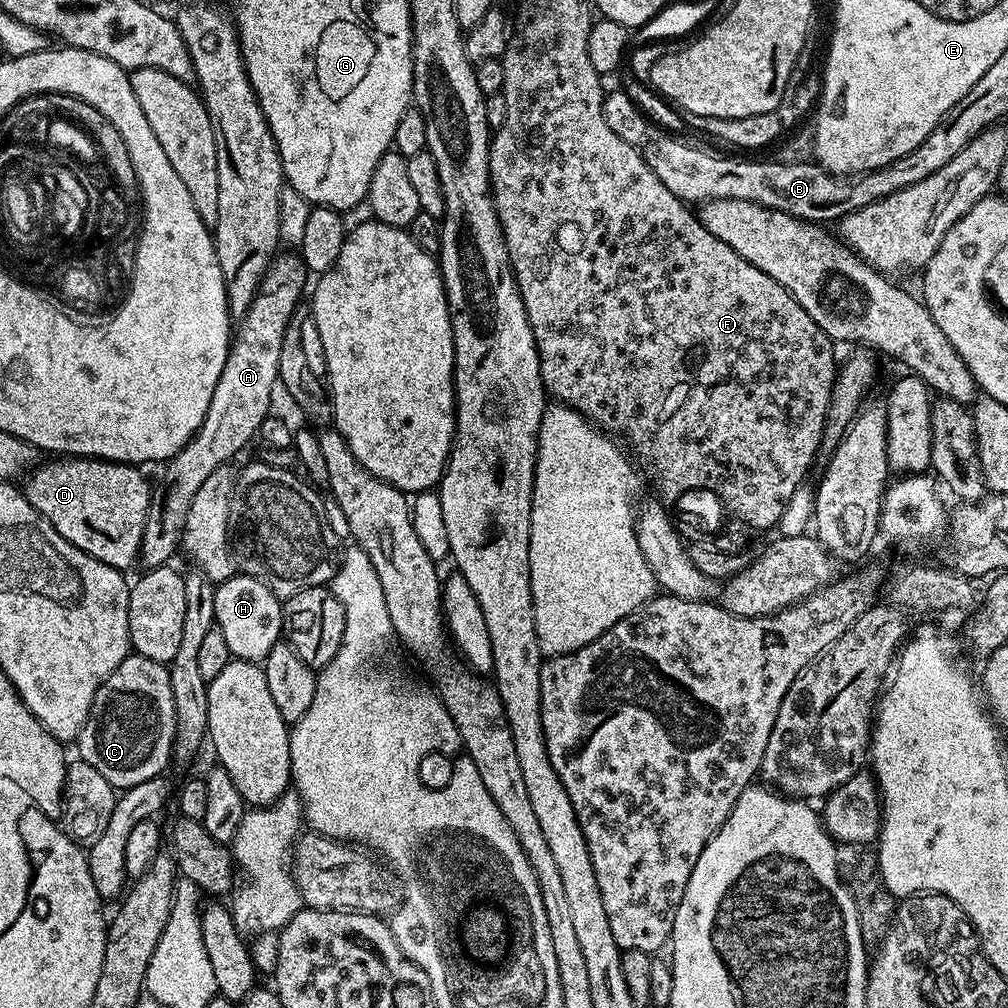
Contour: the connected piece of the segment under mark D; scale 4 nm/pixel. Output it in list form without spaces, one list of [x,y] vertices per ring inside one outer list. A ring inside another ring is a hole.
[[[52,458],[49,464],[37,463],[30,475],[23,481],[24,497],[54,526],[66,542],[78,546],[86,554],[98,558],[106,566],[128,570],[137,563],[142,542],[142,530],[146,526],[148,507],[152,501],[153,489],[148,488],[148,480],[141,469],[134,464],[117,464],[115,460],[97,460],[95,458]]]

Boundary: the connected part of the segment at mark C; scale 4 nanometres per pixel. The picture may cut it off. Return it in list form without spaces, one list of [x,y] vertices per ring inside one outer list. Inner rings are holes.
[[[130,654],[122,663],[114,669],[111,674],[105,678],[98,686],[98,690],[92,699],[92,709],[88,715],[88,721],[84,723],[84,728],[81,730],[78,737],[78,745],[80,744],[79,759],[84,760],[90,766],[94,766],[94,770],[98,770],[98,774],[102,774],[102,778],[106,778],[112,783],[113,788],[123,790],[138,786],[138,782],[146,782],[146,778],[154,778],[161,775],[165,771],[168,760],[173,759],[172,743],[176,737],[176,711],[174,710],[174,690],[170,690],[170,674],[168,673],[169,665],[159,664],[145,656]]]

